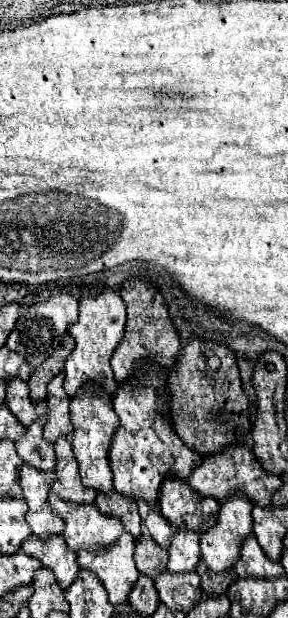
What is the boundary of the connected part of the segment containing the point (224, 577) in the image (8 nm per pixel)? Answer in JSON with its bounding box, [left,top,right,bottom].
[196,560,238,592]

